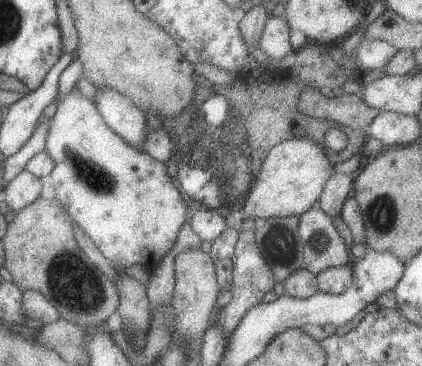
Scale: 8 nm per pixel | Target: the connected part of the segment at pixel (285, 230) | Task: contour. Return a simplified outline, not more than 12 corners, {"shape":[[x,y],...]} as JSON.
{"shape":[[272,217],[255,230],[277,282],[307,268],[299,217]]}

